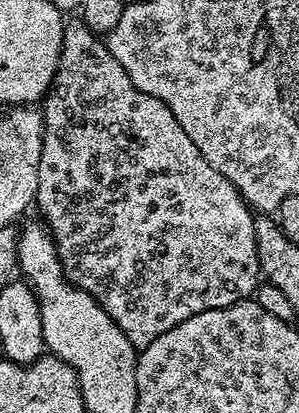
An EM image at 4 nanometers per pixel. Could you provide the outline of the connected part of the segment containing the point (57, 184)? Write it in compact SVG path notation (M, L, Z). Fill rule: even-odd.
M71 17L63 24L63 36L61 37L61 57L57 65L55 81L51 84L41 103L43 113L43 144L41 145L41 165L39 166L39 180L37 181L37 193L35 203L43 216L51 239L55 242L55 248L59 254L59 260L63 266L63 273L74 287L79 287L85 293L89 293L113 317L113 321L129 337L129 341L137 349L148 347L161 333L169 333L181 321L189 321L189 317L197 317L197 313L205 313L209 309L221 309L234 303L244 302L247 295L247 271L253 273L259 271L259 254L257 253L257 241L255 240L255 220L252 208L239 194L239 190L205 157L201 157L201 149L189 141L189 133L181 129L177 117L157 97L149 97L149 93L141 93L129 81L129 73L121 69L117 57L109 53L106 42L100 36L94 35L89 25L83 23L82 18Z

